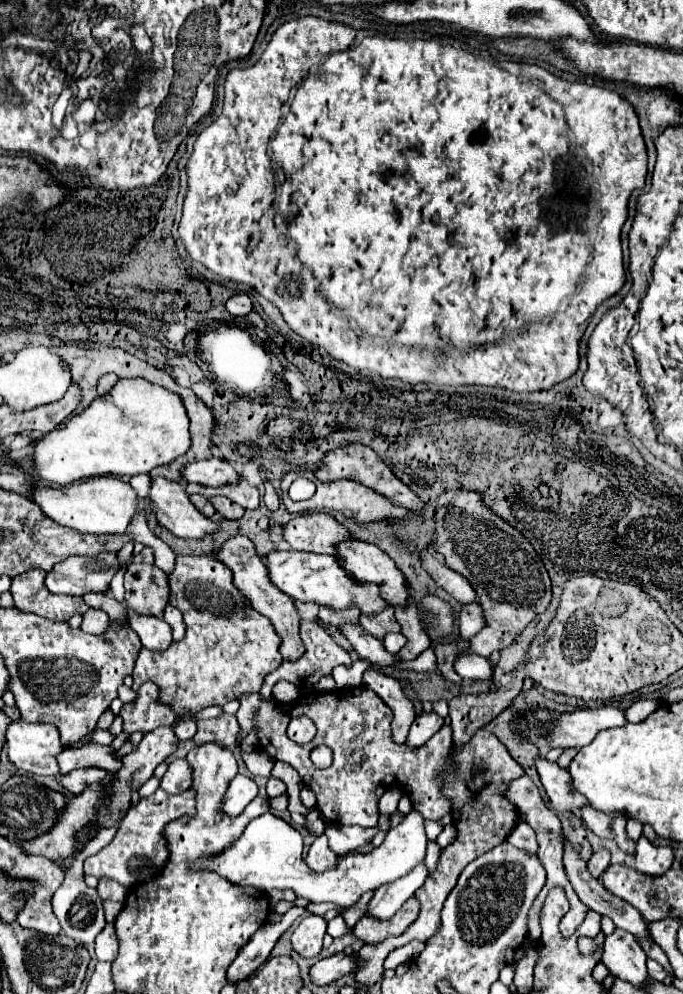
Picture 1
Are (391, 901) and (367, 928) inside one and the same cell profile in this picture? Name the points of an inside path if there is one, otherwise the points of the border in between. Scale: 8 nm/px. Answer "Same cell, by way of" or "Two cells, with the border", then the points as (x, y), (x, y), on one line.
Two cells, with the border (362, 915), (380, 920), (392, 919), (400, 910), (400, 907), (410, 897), (415, 896)

